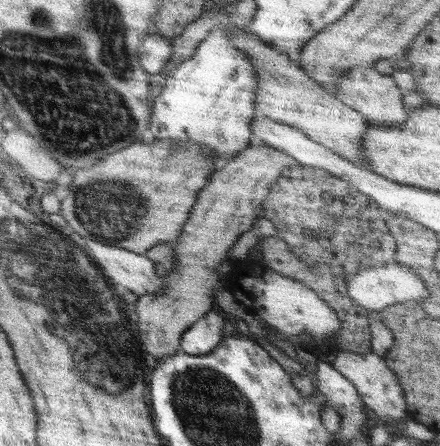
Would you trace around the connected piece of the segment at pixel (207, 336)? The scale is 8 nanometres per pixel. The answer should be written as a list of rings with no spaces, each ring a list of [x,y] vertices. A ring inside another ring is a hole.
[[[210,310],[189,329],[183,331],[179,350],[189,355],[205,355],[218,347],[223,340],[224,311]]]

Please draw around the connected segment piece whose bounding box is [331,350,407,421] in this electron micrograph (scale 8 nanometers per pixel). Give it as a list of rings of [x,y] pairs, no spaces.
[[[339,350],[334,362],[331,365],[346,379],[350,380],[358,395],[362,397],[362,403],[372,409],[380,419],[394,420],[407,418],[406,414],[406,398],[404,398],[404,389],[400,387],[400,382],[394,375],[394,371],[389,368],[385,359],[380,355],[372,352],[368,354],[358,354],[350,351]]]

